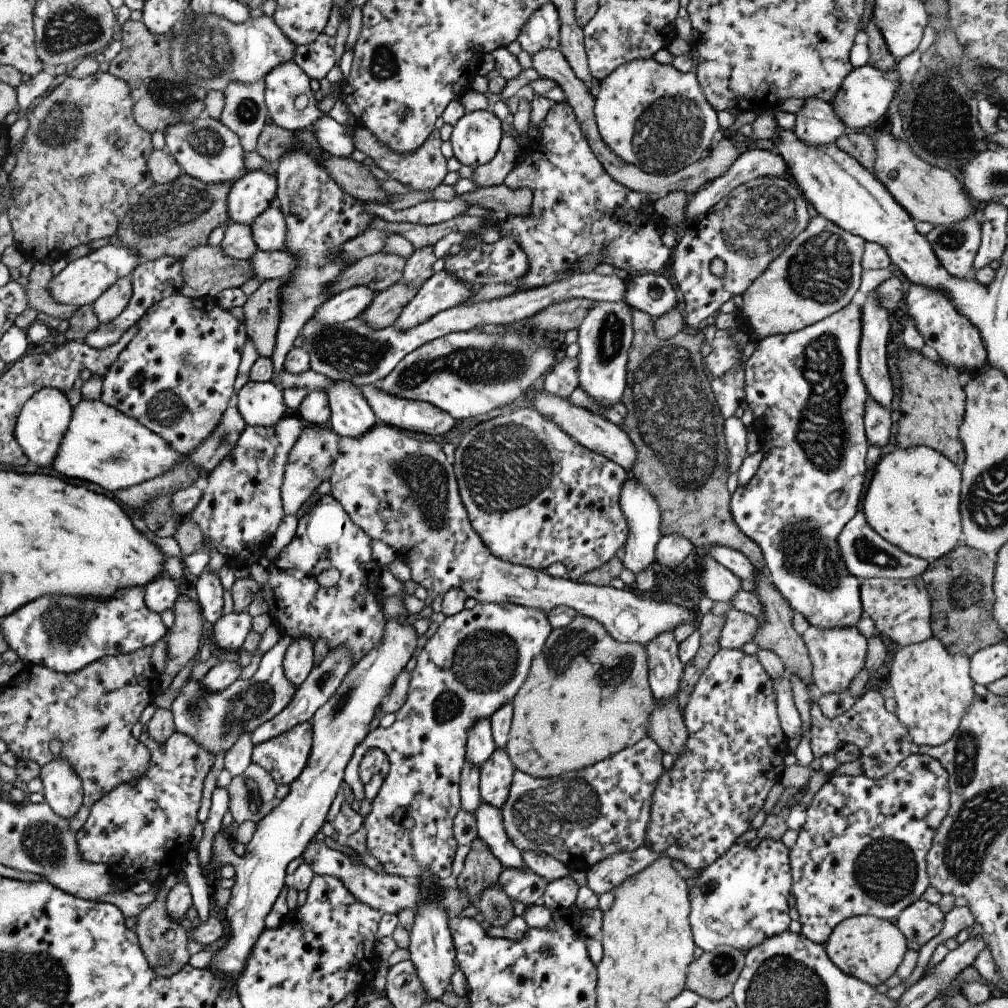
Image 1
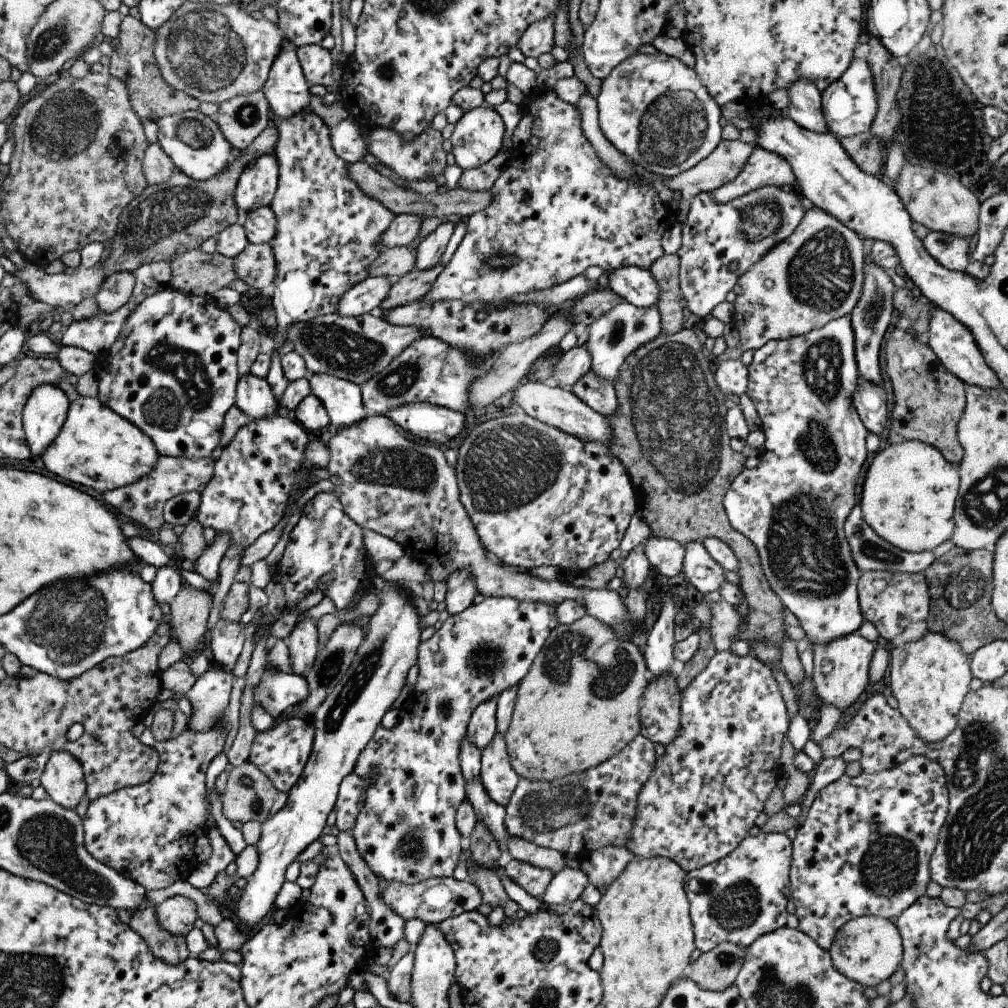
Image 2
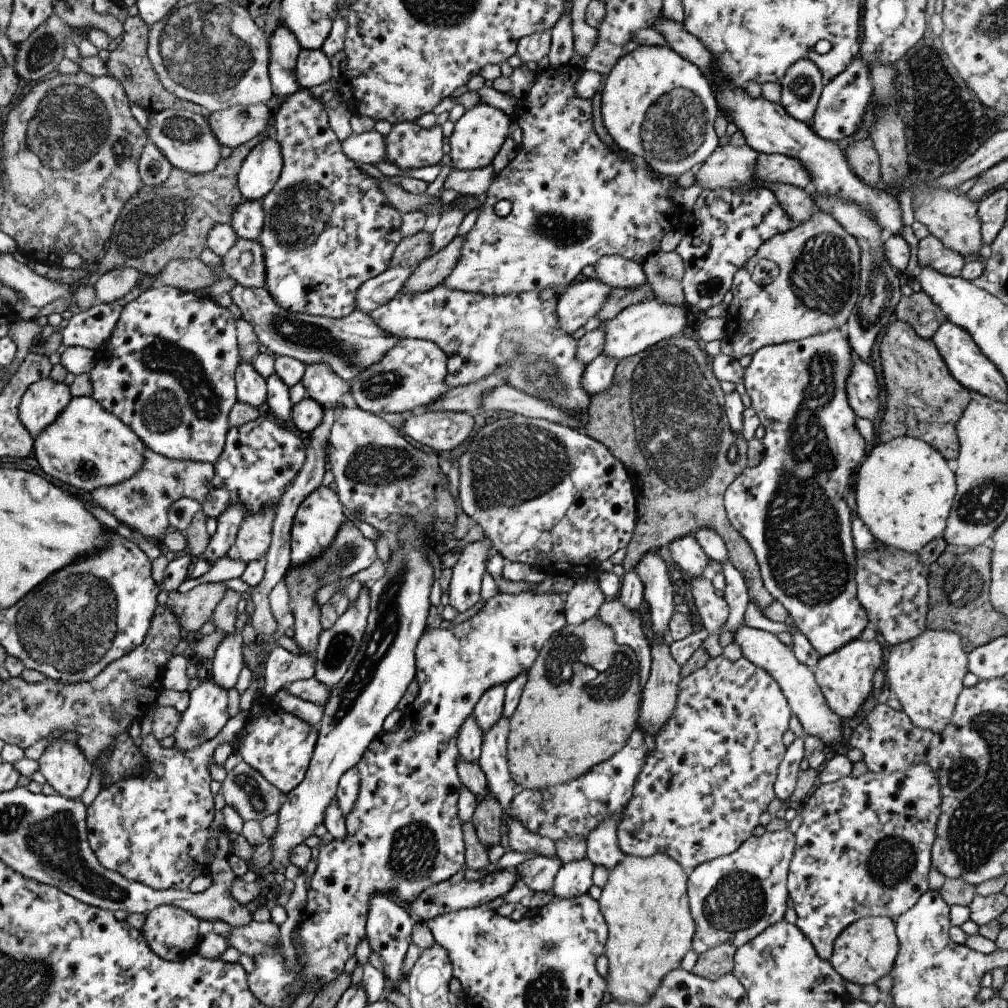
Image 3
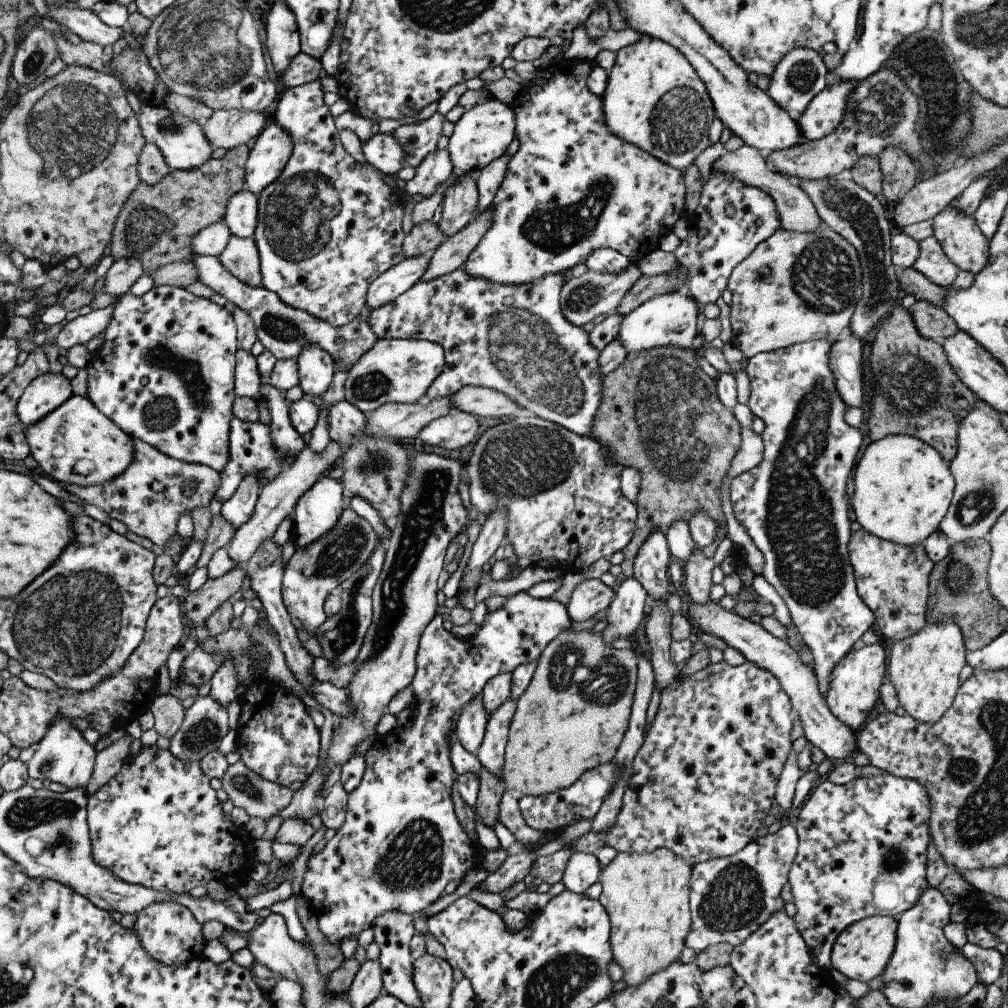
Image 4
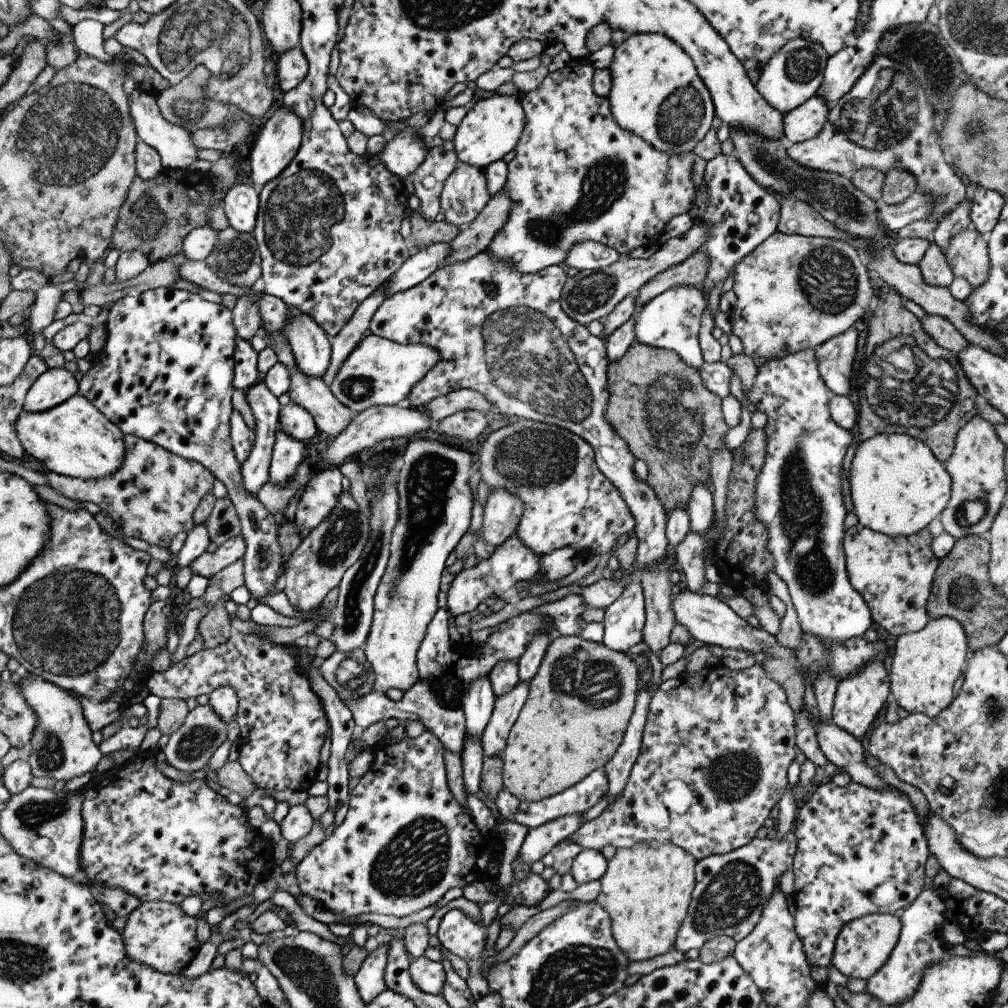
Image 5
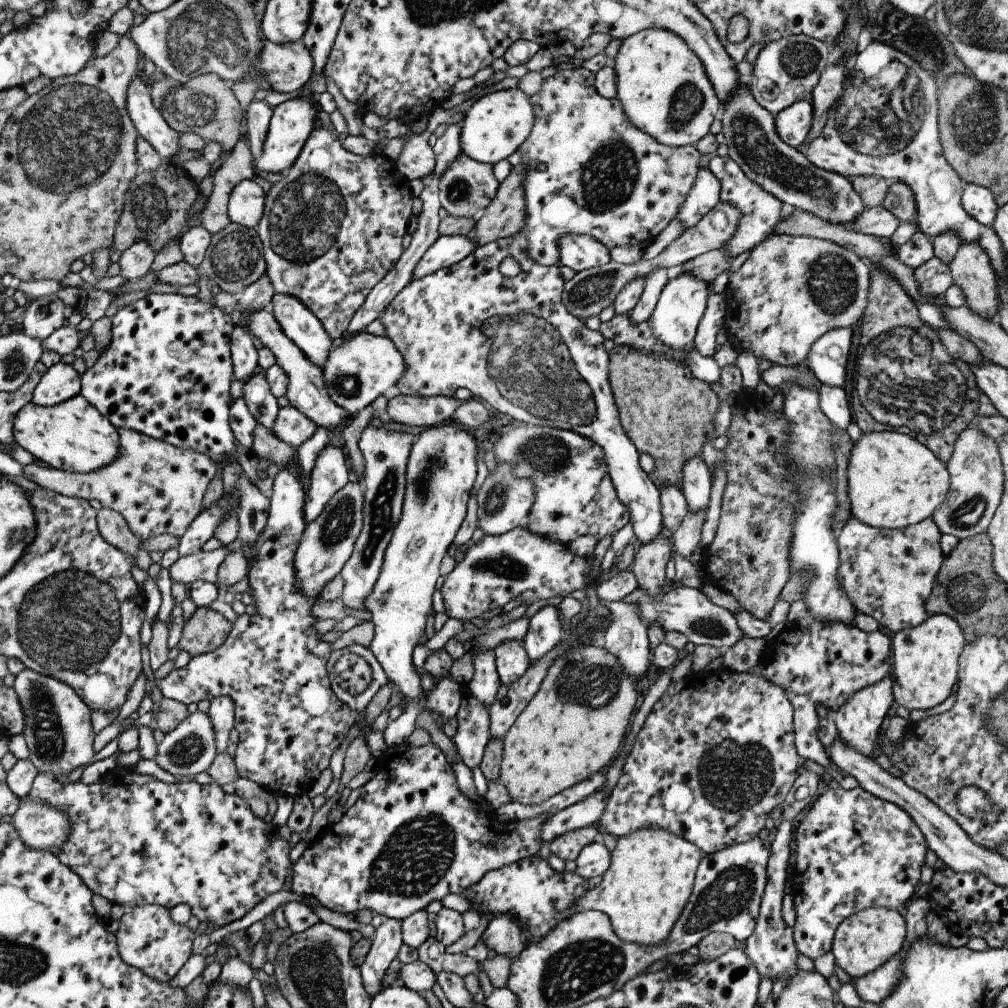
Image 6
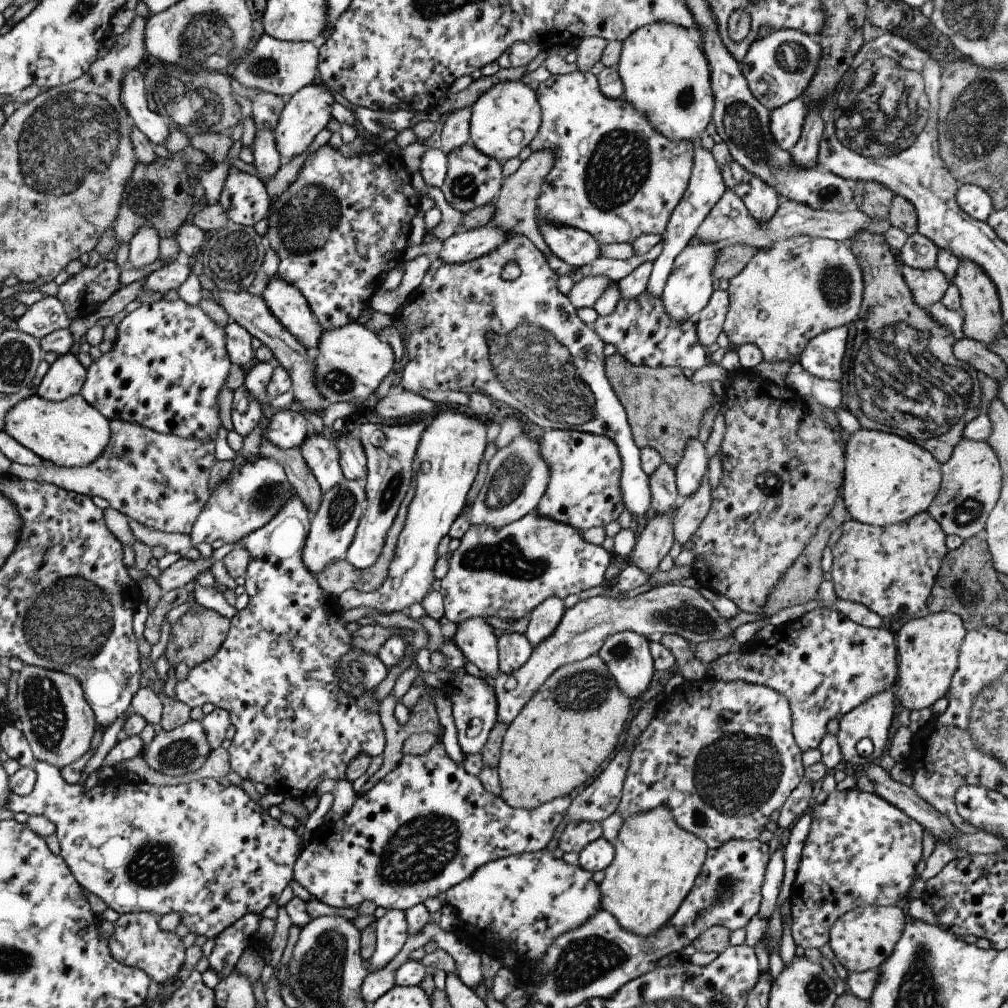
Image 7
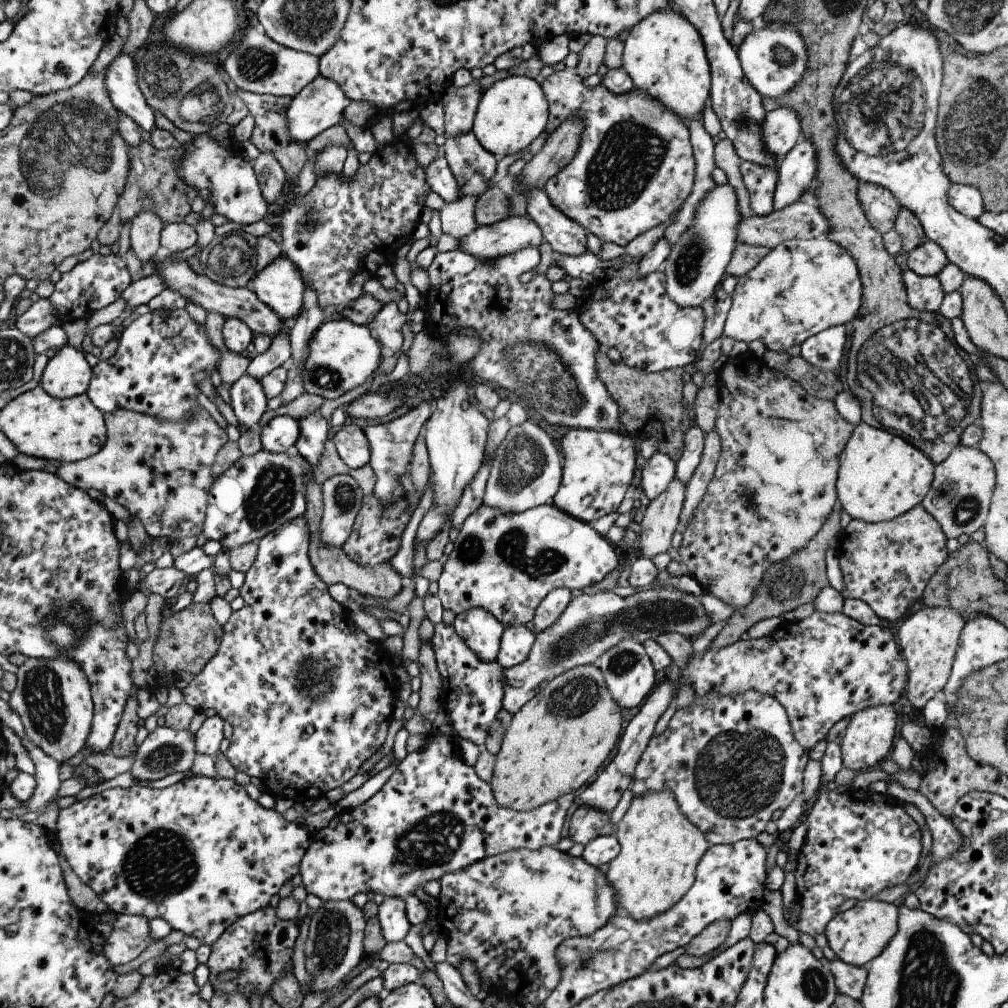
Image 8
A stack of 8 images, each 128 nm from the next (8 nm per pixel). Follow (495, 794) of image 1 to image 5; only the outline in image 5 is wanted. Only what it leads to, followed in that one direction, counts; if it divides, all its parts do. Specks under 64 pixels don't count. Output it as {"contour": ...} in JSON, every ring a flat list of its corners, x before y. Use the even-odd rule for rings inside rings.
{"contour":[[530,680,519,682,509,693,498,696,494,708,481,736,484,757,501,756,507,738,522,707,530,694]]}

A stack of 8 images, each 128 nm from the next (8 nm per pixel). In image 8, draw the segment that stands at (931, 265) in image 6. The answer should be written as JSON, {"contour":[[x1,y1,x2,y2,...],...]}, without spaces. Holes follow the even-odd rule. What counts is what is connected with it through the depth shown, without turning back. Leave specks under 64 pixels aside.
{"contour":[[906,269,903,272,903,282,907,289,907,302,911,308,932,313,939,311,946,293,938,276,922,277]]}

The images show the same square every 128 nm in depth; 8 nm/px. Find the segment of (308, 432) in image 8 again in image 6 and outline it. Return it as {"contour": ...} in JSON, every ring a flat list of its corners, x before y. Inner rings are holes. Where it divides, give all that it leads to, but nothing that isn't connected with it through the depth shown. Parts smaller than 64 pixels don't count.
{"contour":[[327,443,318,454,310,474,310,486,304,497,304,518,314,522,328,501,349,481,346,452]]}

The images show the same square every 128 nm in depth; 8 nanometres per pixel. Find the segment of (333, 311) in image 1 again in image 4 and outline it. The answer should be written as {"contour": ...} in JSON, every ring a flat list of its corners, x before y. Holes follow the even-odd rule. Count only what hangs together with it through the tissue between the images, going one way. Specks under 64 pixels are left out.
{"contour":[[427,253,405,258,388,272,381,274,368,286,366,305,371,309,380,308,412,288,428,270,431,255,432,253]]}

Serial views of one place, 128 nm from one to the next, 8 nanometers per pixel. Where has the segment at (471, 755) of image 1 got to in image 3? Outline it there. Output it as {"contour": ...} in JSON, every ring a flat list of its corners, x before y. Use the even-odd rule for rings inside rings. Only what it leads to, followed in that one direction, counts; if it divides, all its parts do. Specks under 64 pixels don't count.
{"contour":[[498,684,486,690,471,712,476,718,476,724,480,726,484,734,503,716,505,690,506,685,504,684]]}

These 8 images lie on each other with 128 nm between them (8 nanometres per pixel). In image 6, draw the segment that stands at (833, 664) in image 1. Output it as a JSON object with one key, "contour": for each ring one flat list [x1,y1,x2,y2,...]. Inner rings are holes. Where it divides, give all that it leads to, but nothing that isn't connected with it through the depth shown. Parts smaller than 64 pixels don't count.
{"contour":[[893,677,880,680,878,684,866,686,858,690,842,708,833,709,833,721,837,728,837,737,850,744,850,748,858,750,864,756,872,757,875,748,880,745,880,736,883,736,885,723,888,719,888,710,895,698,893,696]]}

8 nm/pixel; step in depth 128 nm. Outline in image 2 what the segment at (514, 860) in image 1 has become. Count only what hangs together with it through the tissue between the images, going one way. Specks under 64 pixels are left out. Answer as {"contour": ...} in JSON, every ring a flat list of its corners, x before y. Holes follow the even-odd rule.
{"contour":[[474,778,465,787,466,799,474,806,477,820,482,820,482,824,490,828,499,845,505,845,511,837,505,825,505,807,496,804,488,796,480,778]]}

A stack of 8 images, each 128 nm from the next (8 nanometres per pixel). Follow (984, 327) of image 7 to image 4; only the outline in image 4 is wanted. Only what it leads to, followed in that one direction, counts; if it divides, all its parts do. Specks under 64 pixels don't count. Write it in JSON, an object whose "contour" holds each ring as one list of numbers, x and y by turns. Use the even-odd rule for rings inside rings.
{"contour":[[955,203,947,206,933,218,934,222,934,237,942,245,946,256,960,271,972,272,977,275,982,272,982,269,988,264,989,259,989,240,984,236,984,233,978,228,976,220,973,216,966,216,962,210,955,207]]}

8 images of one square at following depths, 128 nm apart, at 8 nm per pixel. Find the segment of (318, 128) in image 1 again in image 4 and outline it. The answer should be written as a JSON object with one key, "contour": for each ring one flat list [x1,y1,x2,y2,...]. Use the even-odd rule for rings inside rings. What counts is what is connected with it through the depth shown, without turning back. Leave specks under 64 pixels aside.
{"contour":[[392,134,372,135,368,142,362,143,366,163,384,175,395,176,406,166,406,152,402,144]]}

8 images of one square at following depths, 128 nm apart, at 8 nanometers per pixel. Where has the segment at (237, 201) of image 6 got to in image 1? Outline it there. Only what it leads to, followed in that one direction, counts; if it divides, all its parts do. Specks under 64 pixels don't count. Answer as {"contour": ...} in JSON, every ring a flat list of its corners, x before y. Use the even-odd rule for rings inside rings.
{"contour":[[278,206,268,207,251,226,252,238,260,250,271,253,286,246,286,221]]}

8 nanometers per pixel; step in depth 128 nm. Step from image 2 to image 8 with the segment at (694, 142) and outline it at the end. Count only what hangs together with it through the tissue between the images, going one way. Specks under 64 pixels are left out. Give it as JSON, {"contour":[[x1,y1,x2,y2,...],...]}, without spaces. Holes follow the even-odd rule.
{"contour":[[675,7,654,12,630,30,622,61,635,89,665,105,684,124,703,114,711,92,709,61,697,29]]}

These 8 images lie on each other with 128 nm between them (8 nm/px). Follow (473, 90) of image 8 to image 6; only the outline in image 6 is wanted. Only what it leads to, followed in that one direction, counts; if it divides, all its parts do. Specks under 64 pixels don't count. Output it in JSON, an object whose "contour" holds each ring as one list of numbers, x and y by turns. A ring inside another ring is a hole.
{"contour":[[456,122,456,124,448,124,448,128,444,134,437,138,436,144,434,144,433,150,434,156,436,156,436,168,434,168,432,174,428,174,426,178,421,178,422,182,424,182,424,190,422,190,419,196,420,200,422,200,422,212,420,212,418,217,416,230,412,234,412,240,410,246,408,246,408,250,403,252,400,260,396,262,388,271,388,274,386,274,372,289,372,292,368,294,366,300,364,300,364,304,356,311,354,318,350,321,350,326,346,328,346,332,342,334,339,340,342,340,342,338,350,338,350,336,354,336,354,334,358,334,358,332,364,332,368,324,374,322,376,318,379,318,382,311,385,310,386,305,390,304,390,302,394,300,394,297,398,296,398,293,412,280,414,268,418,266,426,250,440,238,438,227,441,219,438,217,438,212,440,212,441,202,439,199,438,180,440,180,440,176,448,170,448,166,452,164,452,161,458,158,462,153,462,146,460,146,460,144,462,144,462,142,460,142,462,138,462,123,463,122]]}

